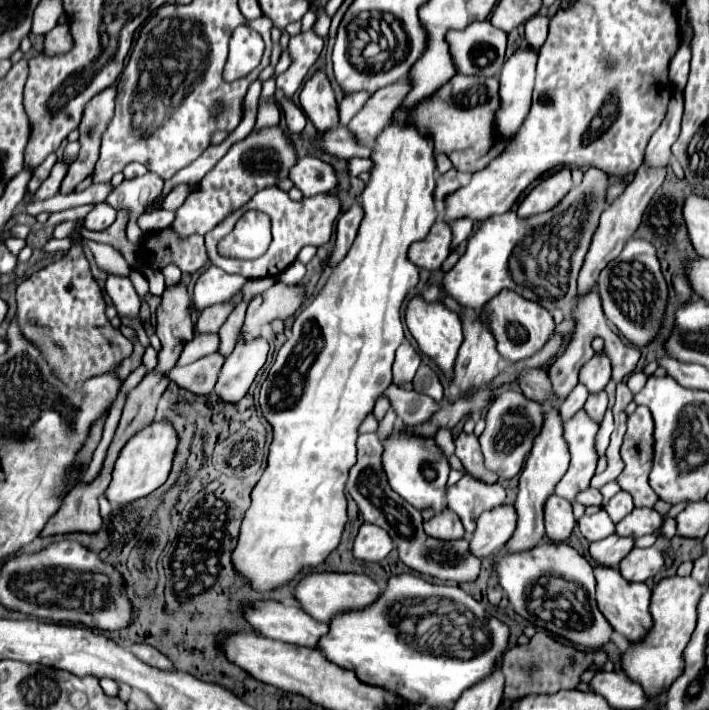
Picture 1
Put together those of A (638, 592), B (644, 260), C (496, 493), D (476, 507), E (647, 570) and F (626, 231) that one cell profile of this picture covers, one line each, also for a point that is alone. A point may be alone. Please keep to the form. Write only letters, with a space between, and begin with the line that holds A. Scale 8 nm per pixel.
A
B
C D
E
F

